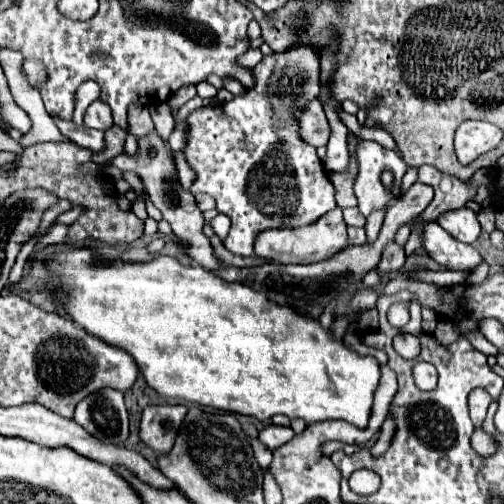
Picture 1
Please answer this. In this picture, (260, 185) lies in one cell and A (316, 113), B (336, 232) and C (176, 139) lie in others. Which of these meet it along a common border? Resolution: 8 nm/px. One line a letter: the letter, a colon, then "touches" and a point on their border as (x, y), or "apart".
A: touches (298, 125)
B: touches (289, 227)
C: touches (187, 135)

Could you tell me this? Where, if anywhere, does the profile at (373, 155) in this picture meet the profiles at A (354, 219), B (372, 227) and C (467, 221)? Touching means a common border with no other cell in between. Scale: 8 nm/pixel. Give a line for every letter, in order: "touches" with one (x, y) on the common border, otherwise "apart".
A: touches (360, 211)
B: touches (376, 209)
C: apart

